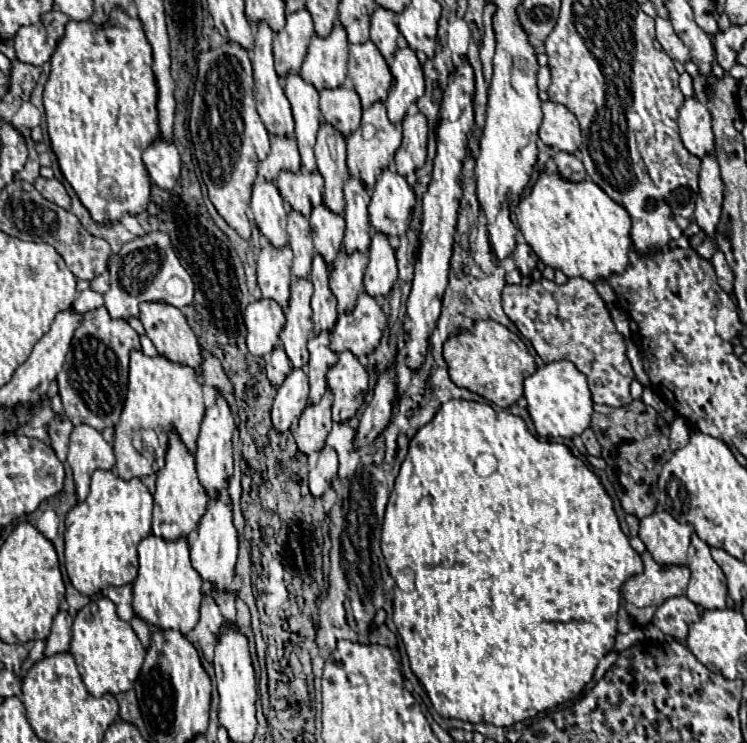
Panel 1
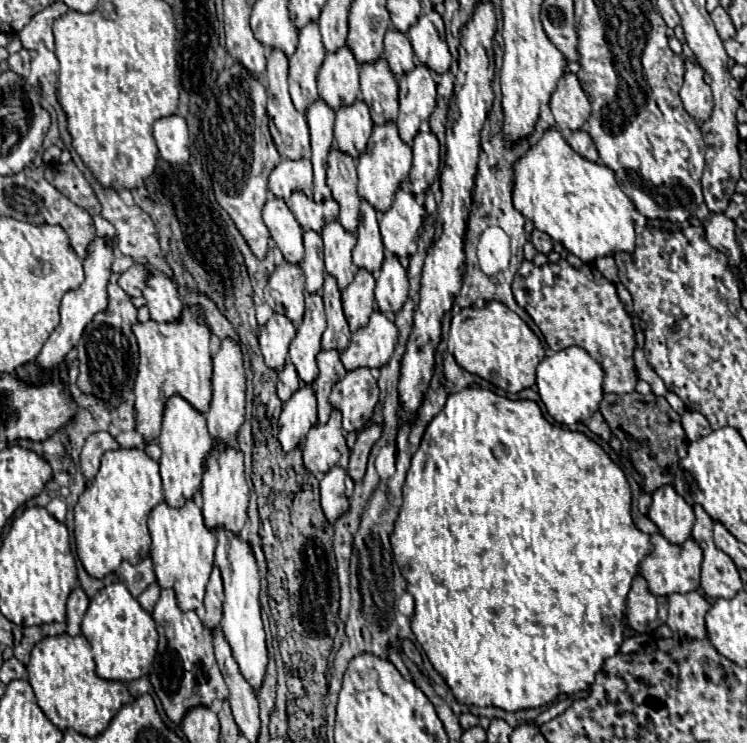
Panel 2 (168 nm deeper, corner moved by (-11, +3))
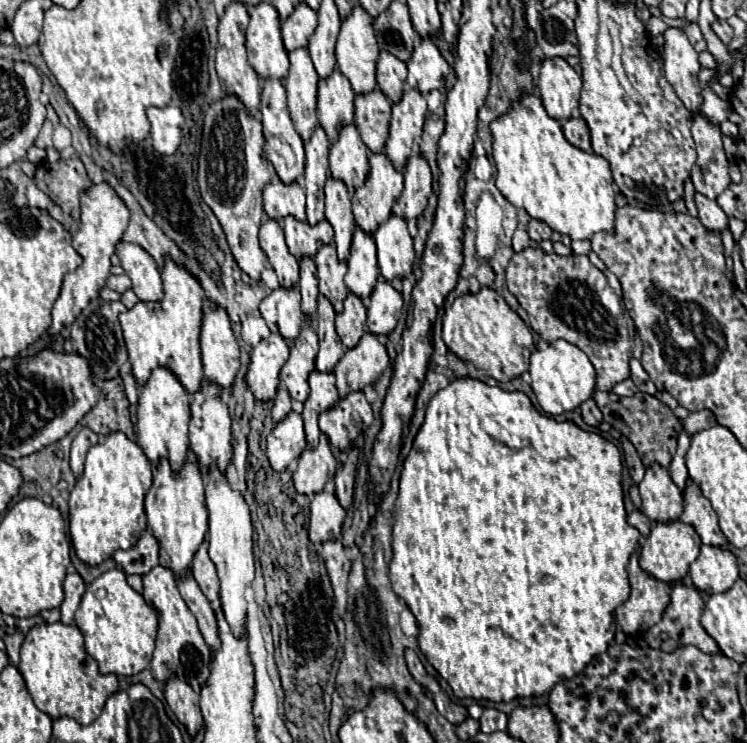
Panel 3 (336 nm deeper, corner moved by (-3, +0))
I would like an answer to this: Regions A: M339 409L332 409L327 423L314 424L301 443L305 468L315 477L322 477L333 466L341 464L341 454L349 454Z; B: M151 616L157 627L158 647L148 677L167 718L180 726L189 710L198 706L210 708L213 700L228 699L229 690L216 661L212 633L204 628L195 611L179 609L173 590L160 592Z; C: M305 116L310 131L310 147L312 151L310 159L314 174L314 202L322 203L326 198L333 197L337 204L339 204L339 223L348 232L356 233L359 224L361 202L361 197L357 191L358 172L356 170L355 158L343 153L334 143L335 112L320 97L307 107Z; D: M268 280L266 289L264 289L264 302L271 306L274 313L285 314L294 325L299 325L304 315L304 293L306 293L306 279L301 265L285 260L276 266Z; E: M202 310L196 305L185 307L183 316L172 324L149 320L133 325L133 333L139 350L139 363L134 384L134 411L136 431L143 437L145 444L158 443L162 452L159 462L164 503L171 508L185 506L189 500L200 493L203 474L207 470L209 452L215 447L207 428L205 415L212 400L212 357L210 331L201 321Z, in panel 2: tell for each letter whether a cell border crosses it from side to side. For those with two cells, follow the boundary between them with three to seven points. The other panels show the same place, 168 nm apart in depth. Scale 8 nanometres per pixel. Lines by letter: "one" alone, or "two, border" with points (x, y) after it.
A: one
B: one
C: two, border (334, 143), (327, 153), (325, 168), (325, 183), (332, 196)
D: one
E: two, border (203, 414), (182, 397), (173, 395), (163, 406), (162, 424), (157, 438), (158, 442)

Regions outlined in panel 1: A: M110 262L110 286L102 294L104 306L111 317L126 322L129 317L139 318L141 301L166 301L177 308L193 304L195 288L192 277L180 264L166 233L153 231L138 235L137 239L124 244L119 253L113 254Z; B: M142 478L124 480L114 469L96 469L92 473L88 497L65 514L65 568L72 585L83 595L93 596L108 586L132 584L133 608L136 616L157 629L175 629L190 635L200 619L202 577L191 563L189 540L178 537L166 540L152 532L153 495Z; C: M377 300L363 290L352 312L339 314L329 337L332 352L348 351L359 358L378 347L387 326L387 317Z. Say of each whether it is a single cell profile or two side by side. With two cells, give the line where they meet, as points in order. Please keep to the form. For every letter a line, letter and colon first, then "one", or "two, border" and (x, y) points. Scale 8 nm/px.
A: one
B: two, border (151, 532), (137, 545), (136, 556), (138, 558), (138, 565), (132, 584)
C: one

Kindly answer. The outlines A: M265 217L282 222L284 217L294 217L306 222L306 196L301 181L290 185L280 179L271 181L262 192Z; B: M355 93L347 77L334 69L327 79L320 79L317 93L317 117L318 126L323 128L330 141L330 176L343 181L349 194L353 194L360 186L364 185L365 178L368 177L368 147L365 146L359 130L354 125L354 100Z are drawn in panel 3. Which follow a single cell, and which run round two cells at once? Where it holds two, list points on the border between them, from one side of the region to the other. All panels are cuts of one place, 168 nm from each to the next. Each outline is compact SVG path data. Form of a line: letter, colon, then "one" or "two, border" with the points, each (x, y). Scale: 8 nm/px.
A: one
B: two, border (353, 124), (345, 125), (339, 131), (335, 141), (330, 144)

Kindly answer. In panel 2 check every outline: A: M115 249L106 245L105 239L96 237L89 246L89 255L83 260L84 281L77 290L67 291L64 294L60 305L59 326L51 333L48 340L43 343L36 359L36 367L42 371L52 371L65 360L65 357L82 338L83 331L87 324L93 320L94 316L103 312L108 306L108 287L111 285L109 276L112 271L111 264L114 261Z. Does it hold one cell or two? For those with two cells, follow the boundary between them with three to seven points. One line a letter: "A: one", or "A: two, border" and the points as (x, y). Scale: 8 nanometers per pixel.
A: one

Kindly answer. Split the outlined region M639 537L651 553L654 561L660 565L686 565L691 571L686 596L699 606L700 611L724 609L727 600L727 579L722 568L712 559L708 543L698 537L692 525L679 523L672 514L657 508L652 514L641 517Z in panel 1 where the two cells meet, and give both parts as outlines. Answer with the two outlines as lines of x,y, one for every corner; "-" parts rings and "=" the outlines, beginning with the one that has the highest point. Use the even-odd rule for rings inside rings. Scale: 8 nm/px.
659,507
639,521
639,537
656,563
685,565
689,541
695,532
692,525
679,523
=
694,532
689,541
686,566
691,571
686,596
700,611
724,609
727,600
727,579
722,568
712,559
708,543

